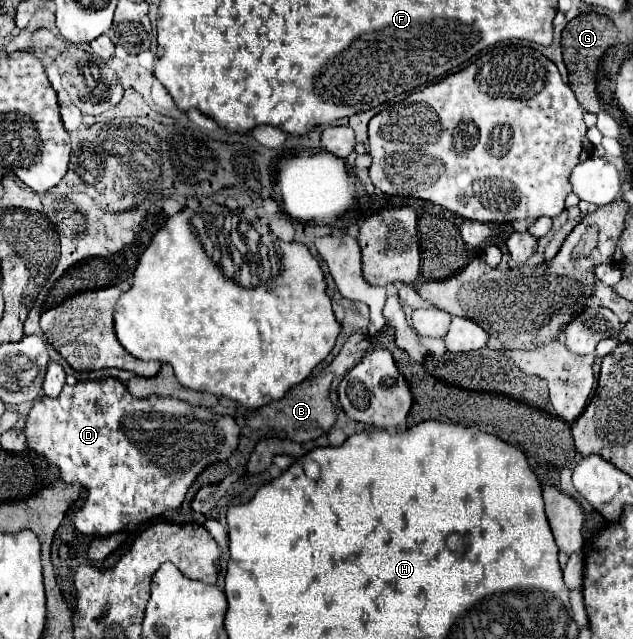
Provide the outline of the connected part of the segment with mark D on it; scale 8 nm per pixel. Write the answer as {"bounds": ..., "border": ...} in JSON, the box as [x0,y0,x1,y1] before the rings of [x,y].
{"bounds":[25,379,239,535],"border":[[[99,379],[99,381],[79,381],[73,387],[65,385],[61,395],[55,399],[39,399],[35,401],[33,409],[29,411],[27,417],[27,425],[25,425],[25,437],[27,437],[27,445],[31,449],[35,449],[39,455],[45,455],[51,463],[55,463],[61,471],[61,479],[65,483],[81,483],[87,489],[87,499],[83,503],[83,507],[77,511],[73,523],[75,529],[83,535],[113,535],[115,531],[125,531],[131,533],[135,531],[141,523],[145,523],[147,519],[153,519],[155,515],[161,515],[167,509],[175,509],[183,503],[185,493],[189,489],[189,485],[195,481],[195,477],[211,463],[217,461],[227,461],[227,457],[231,455],[231,451],[237,447],[237,439],[239,439],[239,425],[235,423],[233,417],[229,415],[217,415],[207,407],[193,407],[181,399],[173,399],[173,397],[147,397],[147,399],[137,399],[133,395],[129,395],[127,387],[119,381],[119,379]]]}

